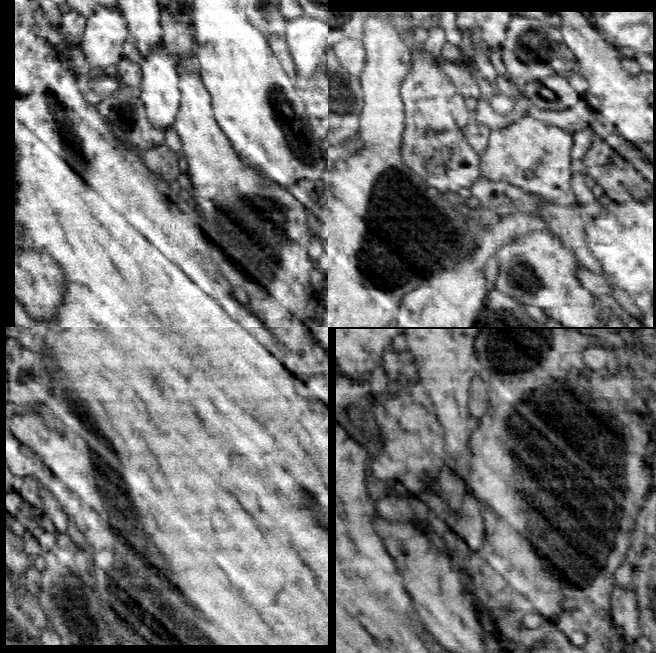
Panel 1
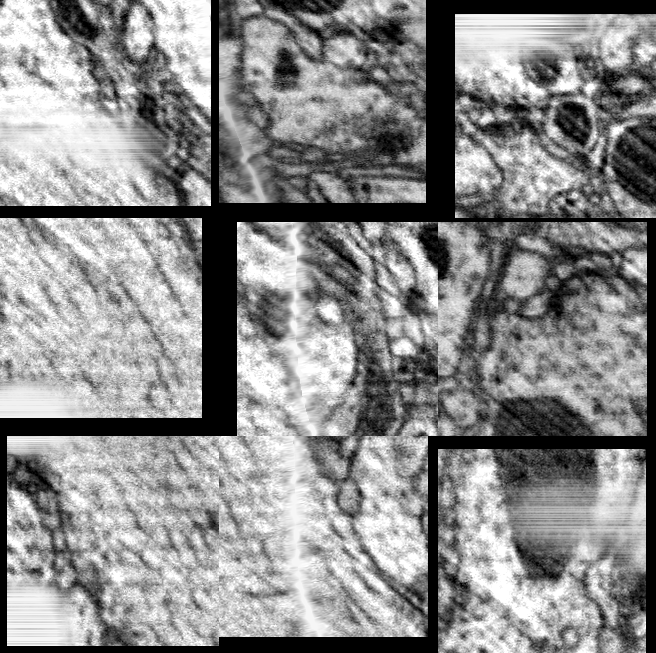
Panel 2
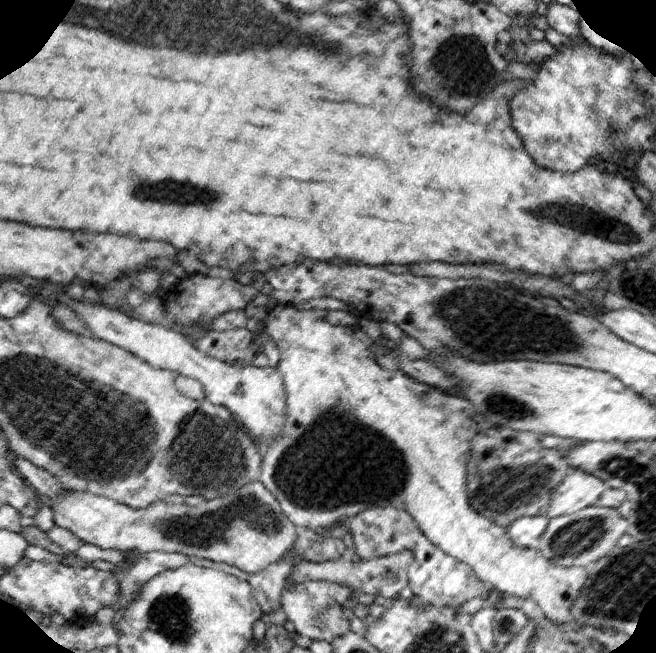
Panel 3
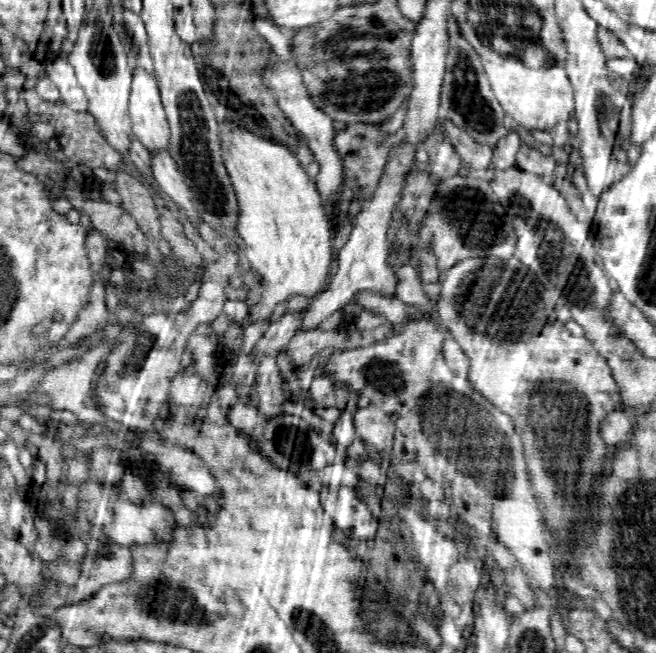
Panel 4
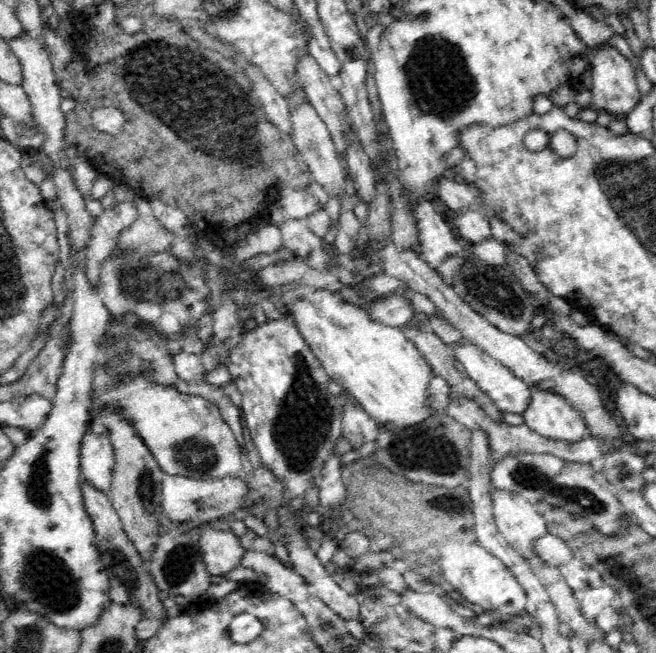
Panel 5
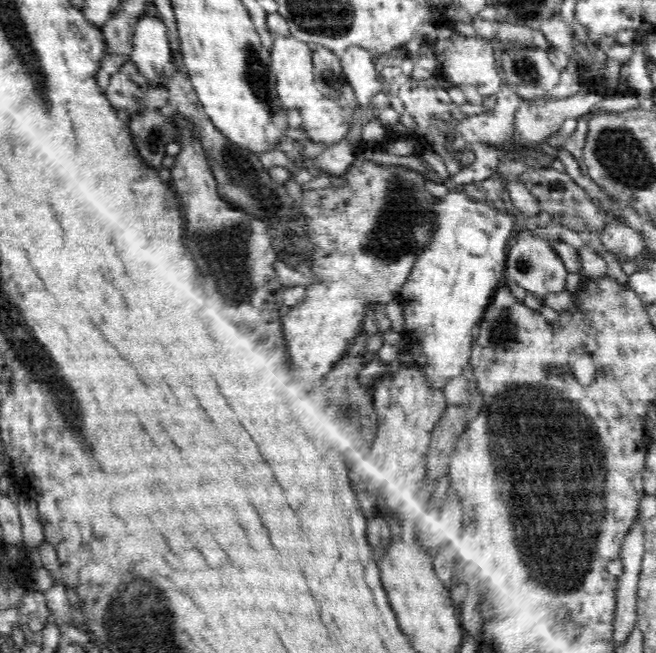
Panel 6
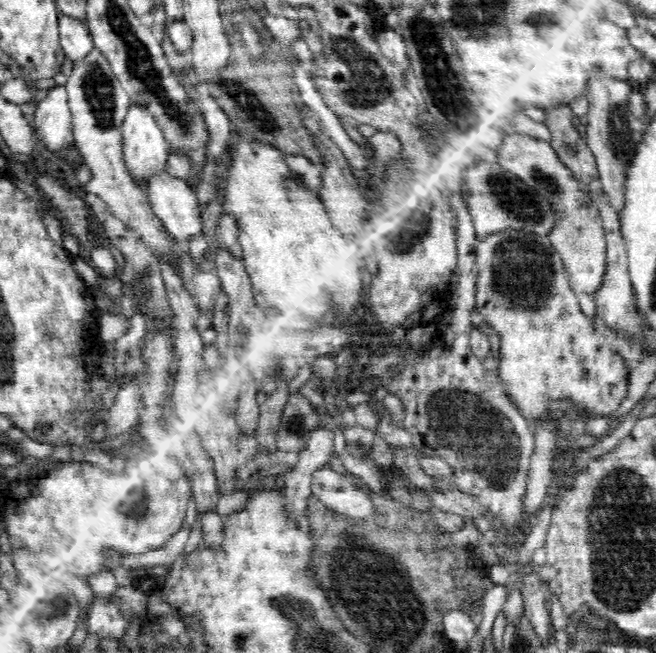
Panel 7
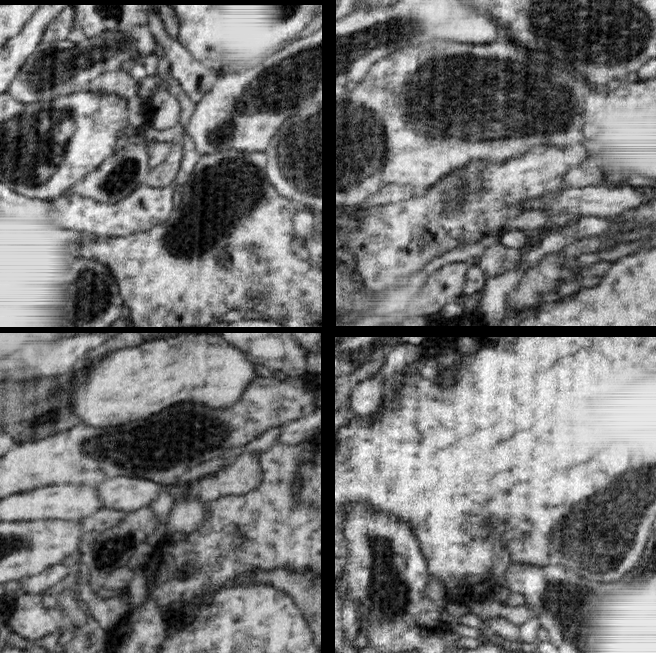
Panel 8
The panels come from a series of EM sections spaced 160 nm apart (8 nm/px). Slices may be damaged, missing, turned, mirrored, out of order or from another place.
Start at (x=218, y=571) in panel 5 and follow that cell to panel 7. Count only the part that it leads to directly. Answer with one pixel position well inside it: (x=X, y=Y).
(x=580, y=237)

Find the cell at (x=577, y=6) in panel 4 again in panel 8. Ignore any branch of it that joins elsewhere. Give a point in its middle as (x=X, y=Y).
(x=56, y=68)

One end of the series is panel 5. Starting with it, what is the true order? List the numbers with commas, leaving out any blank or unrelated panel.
5, 7, 4, 8, 3, 1, 6, 2

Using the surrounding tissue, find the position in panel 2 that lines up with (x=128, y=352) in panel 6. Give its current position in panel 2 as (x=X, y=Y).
(x=116, y=346)

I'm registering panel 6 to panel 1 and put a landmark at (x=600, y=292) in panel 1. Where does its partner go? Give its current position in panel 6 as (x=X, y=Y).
(x=594, y=274)

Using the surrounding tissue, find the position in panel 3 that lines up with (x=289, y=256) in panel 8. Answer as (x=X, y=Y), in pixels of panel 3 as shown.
(x=299, y=392)

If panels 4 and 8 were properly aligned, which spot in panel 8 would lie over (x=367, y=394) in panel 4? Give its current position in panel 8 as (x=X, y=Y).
(x=410, y=280)

